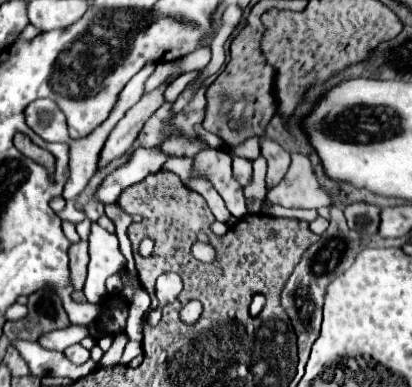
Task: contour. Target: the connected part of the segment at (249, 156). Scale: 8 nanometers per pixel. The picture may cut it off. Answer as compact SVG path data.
M248 138L244 144L230 148L234 156L242 156L246 160L256 160L260 156L260 140L258 138Z

